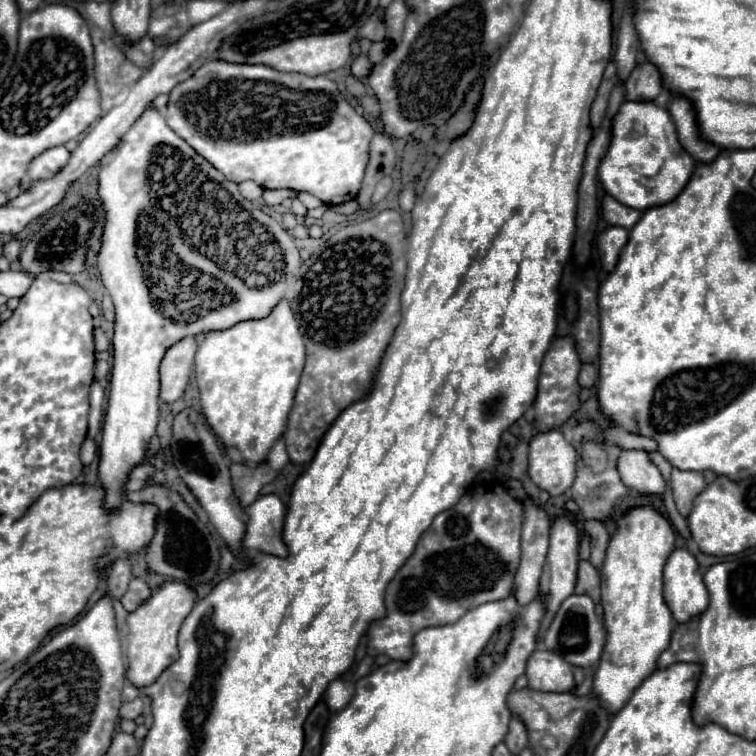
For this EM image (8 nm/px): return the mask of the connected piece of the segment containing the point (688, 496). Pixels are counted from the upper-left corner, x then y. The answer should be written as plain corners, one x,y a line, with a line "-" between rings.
673,467
671,471
671,489
673,489
673,499
677,505
677,511
687,517
691,511
691,503
695,499
695,495
699,495
699,491
703,491
703,487
707,487
703,473
697,471
681,471
677,467

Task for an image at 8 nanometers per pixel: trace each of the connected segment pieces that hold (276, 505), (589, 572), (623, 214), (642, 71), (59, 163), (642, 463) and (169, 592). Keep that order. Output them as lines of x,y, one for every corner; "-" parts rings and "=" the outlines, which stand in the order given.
261,495
253,505
247,507
247,529
243,537
245,549
257,549
285,557
283,553
283,519
285,505
277,495
=
589,561
579,563
577,573
577,595
589,595
595,603
601,603
601,583
599,583
599,571
=
605,195
605,199
603,199
603,217
609,225
619,225
619,227
631,229
639,221
641,211
631,209
631,207
615,201
611,195
=
651,61
639,63
625,81
627,99
655,99
663,91
663,77
=
63,145
43,151
29,163
27,169
29,179
49,179
51,175
55,175
55,171
59,171
69,161
69,155
71,153
=
623,449
617,459
617,471
627,487
633,487
637,493
659,493
665,491
665,481
649,459
649,453
643,449
=
167,581
161,587
153,589
153,595
127,617
127,657
129,657
129,673
127,677
135,687
145,687
155,683
155,679
179,659
177,651
177,633
185,617
191,613
197,603
197,593
179,581

